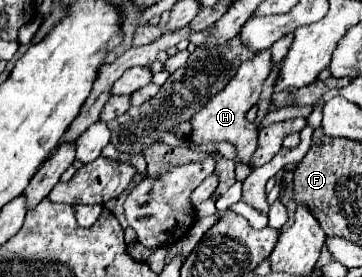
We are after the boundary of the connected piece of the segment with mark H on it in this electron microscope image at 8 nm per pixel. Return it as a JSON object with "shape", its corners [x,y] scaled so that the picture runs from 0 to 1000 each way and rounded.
{"shape":[[[724,181],[713,188],[702,209],[680,217],[652,274],[624,303],[619,325],[608,325],[552,404],[536,412],[536,469],[525,484],[525,513],[541,513],[541,520],[558,520],[558,513],[602,513],[602,505],[630,505],[652,527],[657,542],[657,570],[685,592],[691,563],[702,556],[707,542],[707,520],[713,520],[713,469],[702,462],[696,440],[680,433],[680,404],[713,368],[718,354],[718,332],[724,332],[724,303],[729,289],[740,282],[746,267],[746,245],[751,245],[751,224],[746,224],[746,181]]]}

